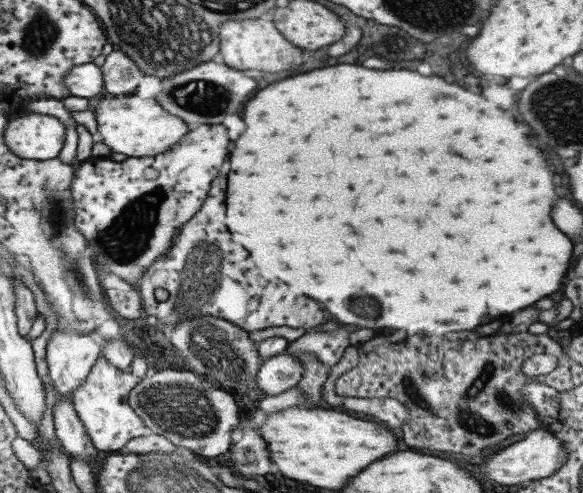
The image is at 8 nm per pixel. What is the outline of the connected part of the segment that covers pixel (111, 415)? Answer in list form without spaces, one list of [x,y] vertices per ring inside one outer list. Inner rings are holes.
[[[103,354],[99,356],[97,364],[93,366],[89,378],[72,396],[79,418],[83,420],[89,436],[95,446],[105,452],[124,452],[126,444],[137,436],[145,436],[151,433],[147,423],[135,412],[130,404],[131,392],[141,382],[139,376],[131,374],[131,371],[118,369],[111,364]]]

